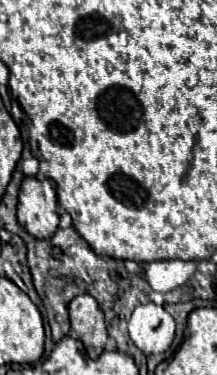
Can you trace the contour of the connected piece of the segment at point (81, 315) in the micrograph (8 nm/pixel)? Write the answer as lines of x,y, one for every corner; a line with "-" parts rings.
78,295
70,301
70,325
90,359
98,359
108,341
104,313
94,297

